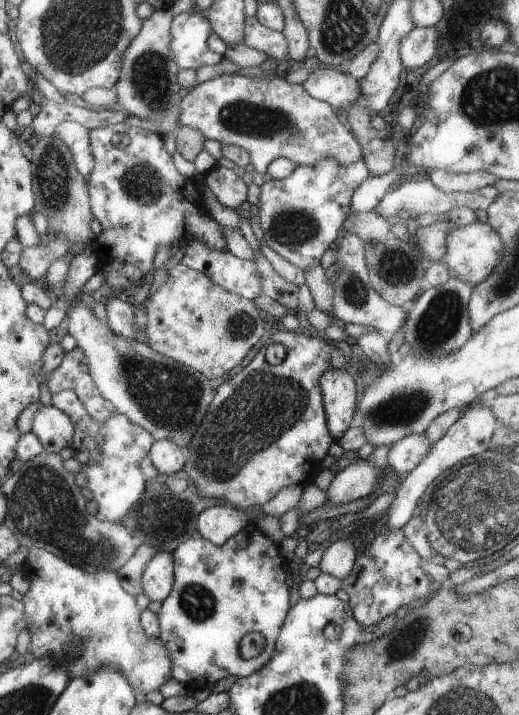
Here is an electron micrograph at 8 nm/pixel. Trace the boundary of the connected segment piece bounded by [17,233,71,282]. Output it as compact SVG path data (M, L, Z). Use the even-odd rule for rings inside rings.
M55 233L46 237L42 245L34 249L24 249L20 254L17 268L29 275L32 282L40 282L49 265L59 257L65 256L70 247L67 237Z

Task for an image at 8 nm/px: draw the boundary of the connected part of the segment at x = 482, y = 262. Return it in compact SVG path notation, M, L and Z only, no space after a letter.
M480 222L455 226L453 230L449 230L449 234L445 234L444 242L443 262L445 267L458 274L456 279L460 279L464 284L469 284L471 287L489 276L489 272L497 266L499 254L503 249L497 232L494 232L486 223Z

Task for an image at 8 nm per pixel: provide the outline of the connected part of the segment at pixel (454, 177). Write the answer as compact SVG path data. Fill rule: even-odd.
M433 170L427 178L438 190L445 193L472 192L496 182L495 176L483 171L467 174L449 174L443 170Z

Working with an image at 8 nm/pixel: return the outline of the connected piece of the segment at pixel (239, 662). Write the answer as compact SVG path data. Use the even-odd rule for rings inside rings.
M251 525L241 528L224 544L215 545L202 537L189 538L171 552L173 583L169 596L162 600L156 614L159 627L157 636L169 651L170 676L181 682L187 691L211 689L226 676L249 676L269 660L280 626L296 598L292 586L285 583L287 563L277 547L276 540L264 536ZM247 632L262 634L265 645L257 656L245 660L239 655L238 646L239 640Z

